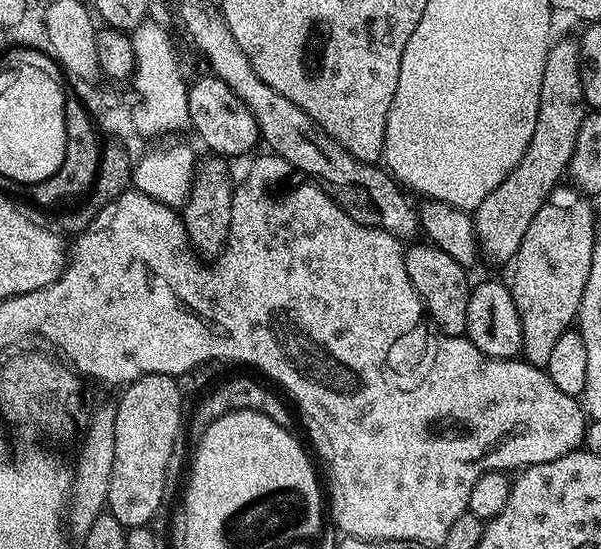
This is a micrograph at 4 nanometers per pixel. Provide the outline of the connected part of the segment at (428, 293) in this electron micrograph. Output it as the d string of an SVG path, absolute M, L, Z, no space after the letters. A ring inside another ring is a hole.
M420 240L412 245L404 251L406 276L410 276L414 292L418 292L420 301L424 303L431 325L447 338L461 337L466 328L466 304L470 289L470 281L468 282L467 276L464 275L467 274L465 267L461 266L458 260L454 260L454 256L442 252L427 241ZM416 244L417 246L412 246Z

